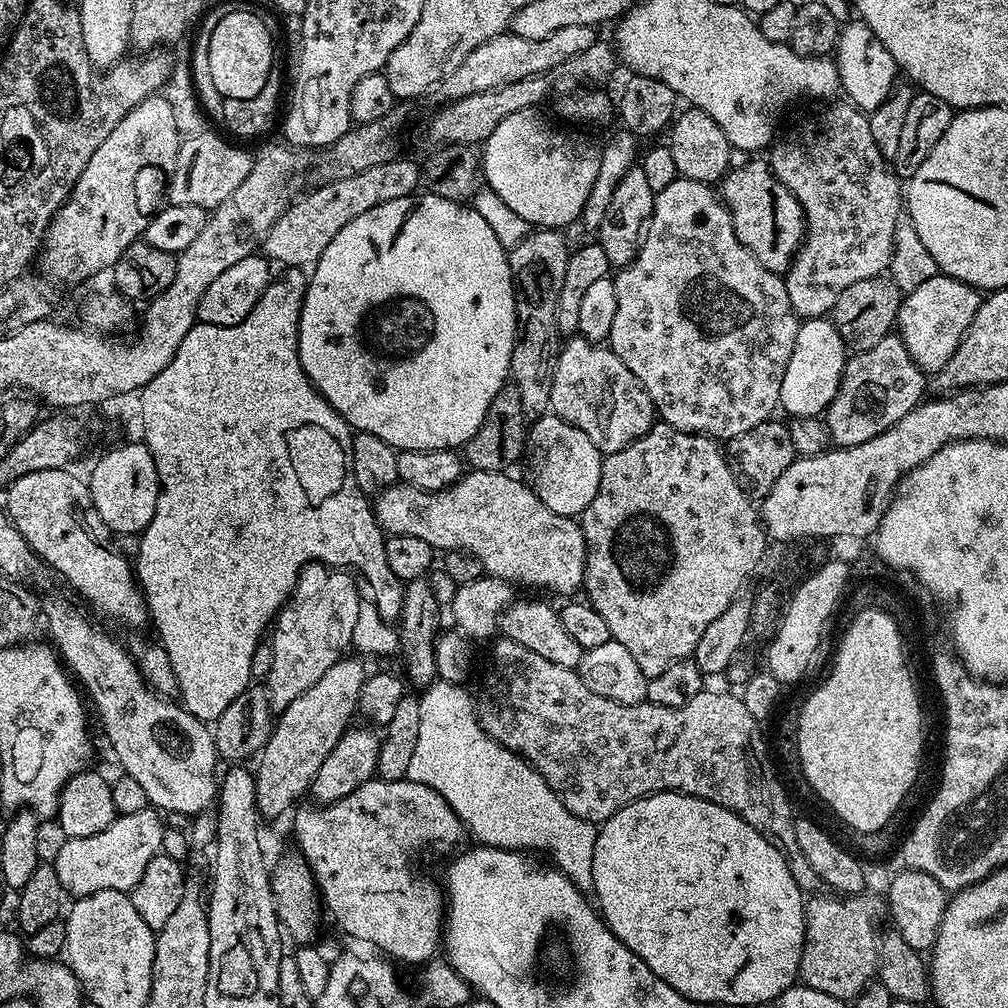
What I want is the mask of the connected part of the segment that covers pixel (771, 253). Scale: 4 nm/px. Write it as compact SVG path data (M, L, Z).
M767 159L745 160L748 161L741 168L733 167L725 172L718 184L718 195L728 207L738 242L742 242L742 246L746 246L746 250L750 250L750 254L758 258L762 266L766 266L766 270L777 274L787 273L804 240L804 211L794 194L790 194L787 186L776 179Z

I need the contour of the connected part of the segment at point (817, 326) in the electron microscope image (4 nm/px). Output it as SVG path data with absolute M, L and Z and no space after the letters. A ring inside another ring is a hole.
M831 319L804 320L798 330L798 338L794 338L794 354L790 354L790 362L786 362L786 374L782 374L779 407L781 409L785 408L789 417L820 416L827 412L830 402L838 394L838 386L844 373L845 359L846 349L844 343L836 327L832 325Z

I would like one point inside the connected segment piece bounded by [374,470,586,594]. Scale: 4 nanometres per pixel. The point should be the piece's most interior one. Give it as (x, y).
(499, 520)

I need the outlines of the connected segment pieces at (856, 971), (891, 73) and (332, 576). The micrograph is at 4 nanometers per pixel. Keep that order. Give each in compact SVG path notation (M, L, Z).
M836 894L820 895L813 895L804 905L804 945L798 980L803 987L822 990L822 994L830 994L830 998L852 1002L861 990L873 983L878 972L880 946L876 923L880 920L880 912L882 916L882 904L864 894L848 894L843 898Z
M859 18L845 23L839 29L834 59L840 75L840 87L843 95L848 95L849 97L845 97L865 114L882 106L882 102L886 102L886 98L893 88L897 87L898 69L890 50L886 50L886 46L882 46L882 42L878 42L874 30L870 30L870 26L866 26Z
M307 564L301 570L300 581L276 613L270 632L273 662L266 677L266 687L273 713L284 712L298 694L306 694L334 662L345 659L347 652L344 651L353 647L352 635L354 626L358 626L358 610L362 603L355 579L357 577L351 571L329 568L326 564Z

